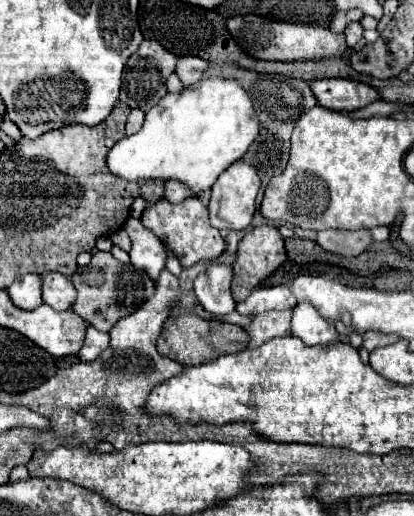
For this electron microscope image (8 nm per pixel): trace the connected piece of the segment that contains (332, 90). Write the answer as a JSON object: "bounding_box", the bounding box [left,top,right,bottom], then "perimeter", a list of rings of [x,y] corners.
{"bounding_box":[310,79,380,113],"perimeter":[[[322,79],[322,81],[310,83],[310,89],[318,105],[330,111],[350,113],[380,99],[372,87],[358,81],[350,81],[350,79]]]}

